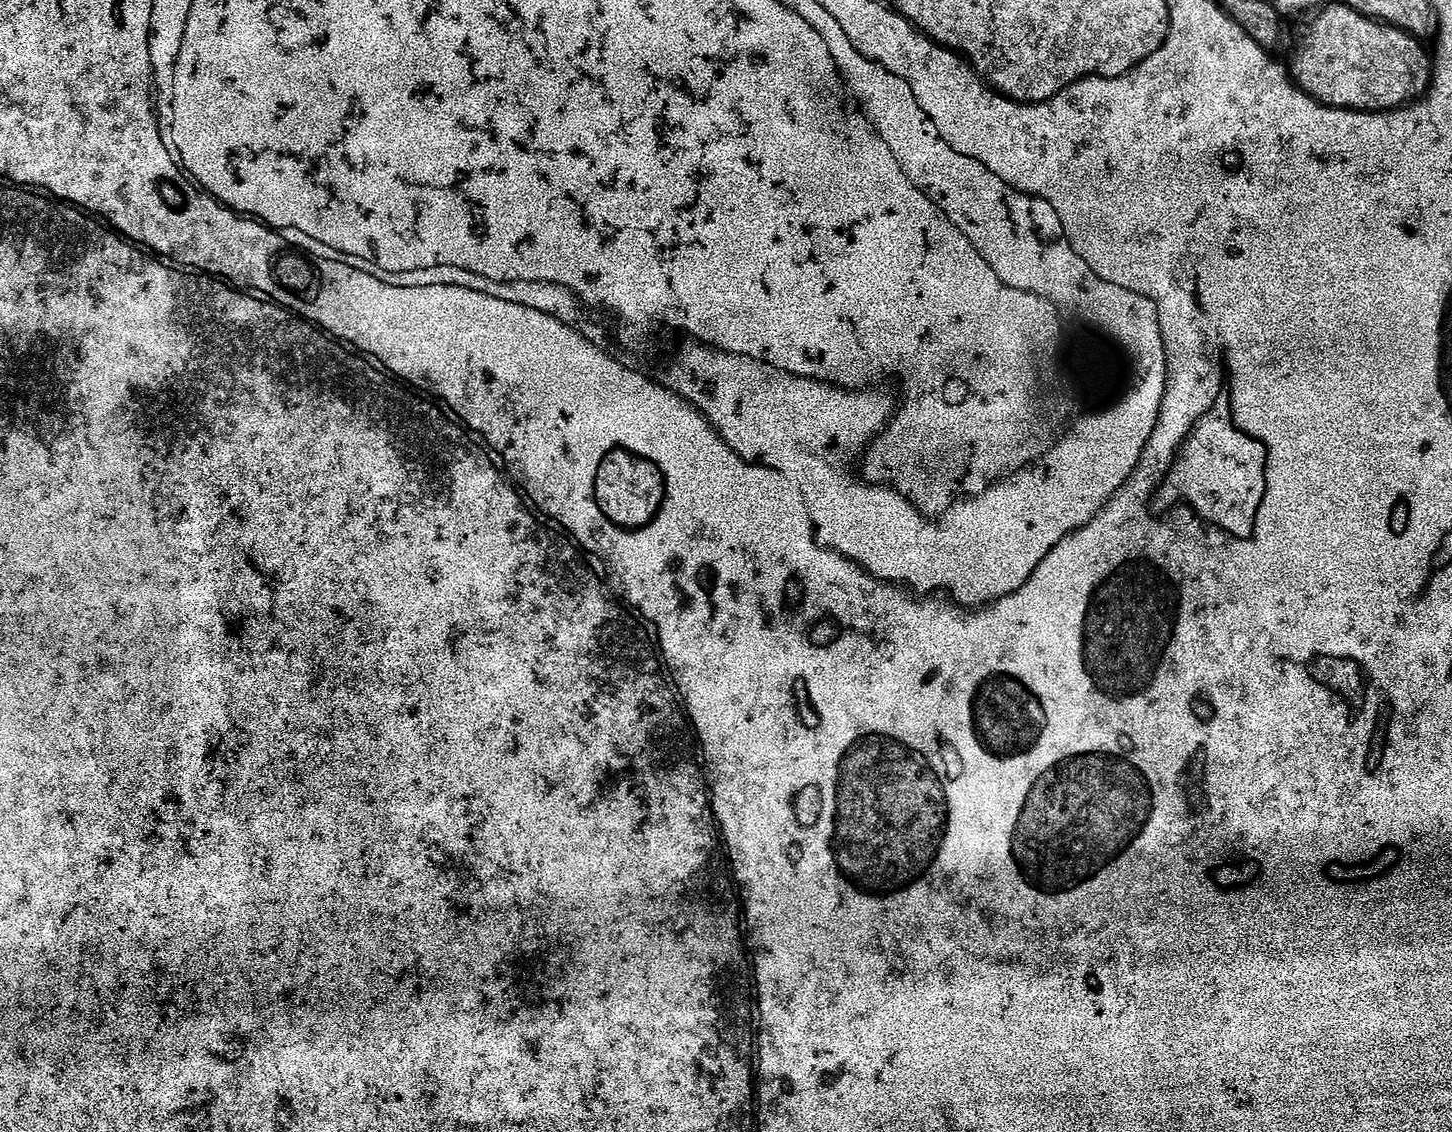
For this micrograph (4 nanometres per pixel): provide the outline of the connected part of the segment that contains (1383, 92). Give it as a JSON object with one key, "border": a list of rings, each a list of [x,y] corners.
{"border":[[[1329,3],[1327,6],[1319,9],[1318,14],[1311,17],[1312,25],[1301,34],[1296,40],[1296,46],[1292,54],[1292,64],[1290,63],[1290,75],[1296,81],[1297,86],[1303,90],[1307,96],[1312,96],[1326,108],[1347,108],[1353,112],[1390,112],[1404,105],[1413,103],[1420,99],[1425,92],[1432,86],[1432,66],[1433,57],[1424,53],[1425,45],[1414,36],[1409,36],[1400,28],[1393,28],[1390,24],[1382,24],[1378,20],[1371,20],[1354,10],[1350,10],[1344,3]]]}

